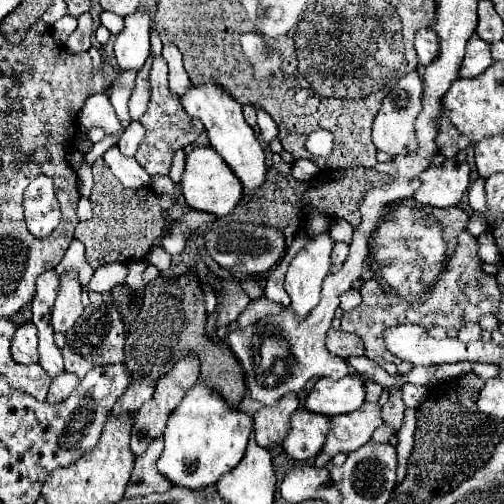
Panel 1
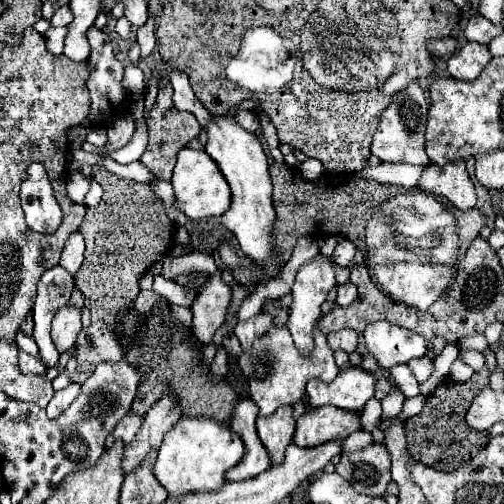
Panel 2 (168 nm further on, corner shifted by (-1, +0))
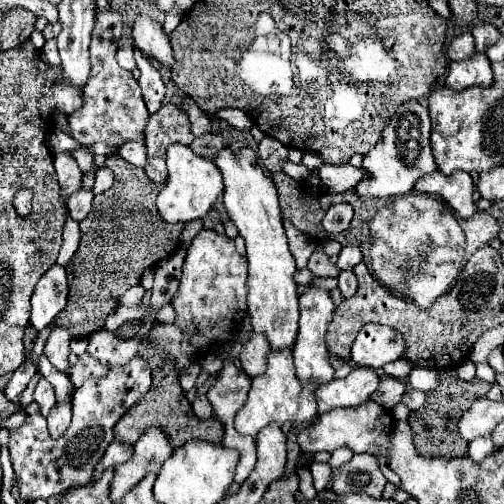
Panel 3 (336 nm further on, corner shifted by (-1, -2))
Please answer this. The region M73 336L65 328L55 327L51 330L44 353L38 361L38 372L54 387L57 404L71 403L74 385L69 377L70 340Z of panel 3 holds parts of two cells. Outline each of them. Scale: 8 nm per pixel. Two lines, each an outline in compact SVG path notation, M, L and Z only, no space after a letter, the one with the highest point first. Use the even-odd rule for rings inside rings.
M55 327L51 330L48 341L44 346L44 353L51 365L54 365L59 372L69 373L70 364L68 364L68 356L70 354L70 340L73 336L70 335L69 330L65 328Z
M43 355L39 358L38 366L37 370L41 376L54 387L57 404L71 403L75 389L69 373L56 370L54 365L51 365L51 362Z

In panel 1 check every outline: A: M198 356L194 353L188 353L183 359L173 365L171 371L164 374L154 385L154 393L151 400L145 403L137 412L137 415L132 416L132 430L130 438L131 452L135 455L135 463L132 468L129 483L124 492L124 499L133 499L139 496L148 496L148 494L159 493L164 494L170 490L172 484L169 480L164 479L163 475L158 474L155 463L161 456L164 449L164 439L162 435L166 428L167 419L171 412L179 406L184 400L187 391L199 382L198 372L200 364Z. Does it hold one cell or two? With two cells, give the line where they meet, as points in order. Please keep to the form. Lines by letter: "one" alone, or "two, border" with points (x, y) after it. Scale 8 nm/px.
A: two, border (161, 437), (158, 436), (154, 439), (136, 457)

